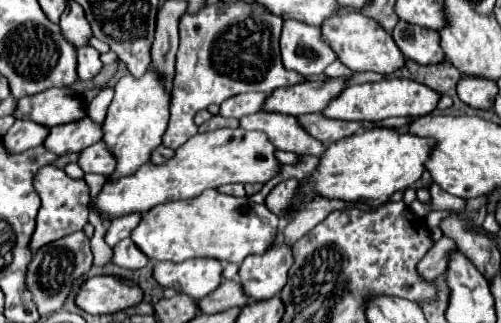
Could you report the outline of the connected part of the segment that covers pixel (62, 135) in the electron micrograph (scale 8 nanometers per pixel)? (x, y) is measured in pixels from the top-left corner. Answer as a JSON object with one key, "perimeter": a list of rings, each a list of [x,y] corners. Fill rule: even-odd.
{"perimeter":[[[84,117],[74,123],[52,127],[44,145],[48,151],[52,151],[56,155],[80,153],[86,147],[98,143],[102,139],[102,135],[104,135],[102,125],[94,123],[90,117]]]}

